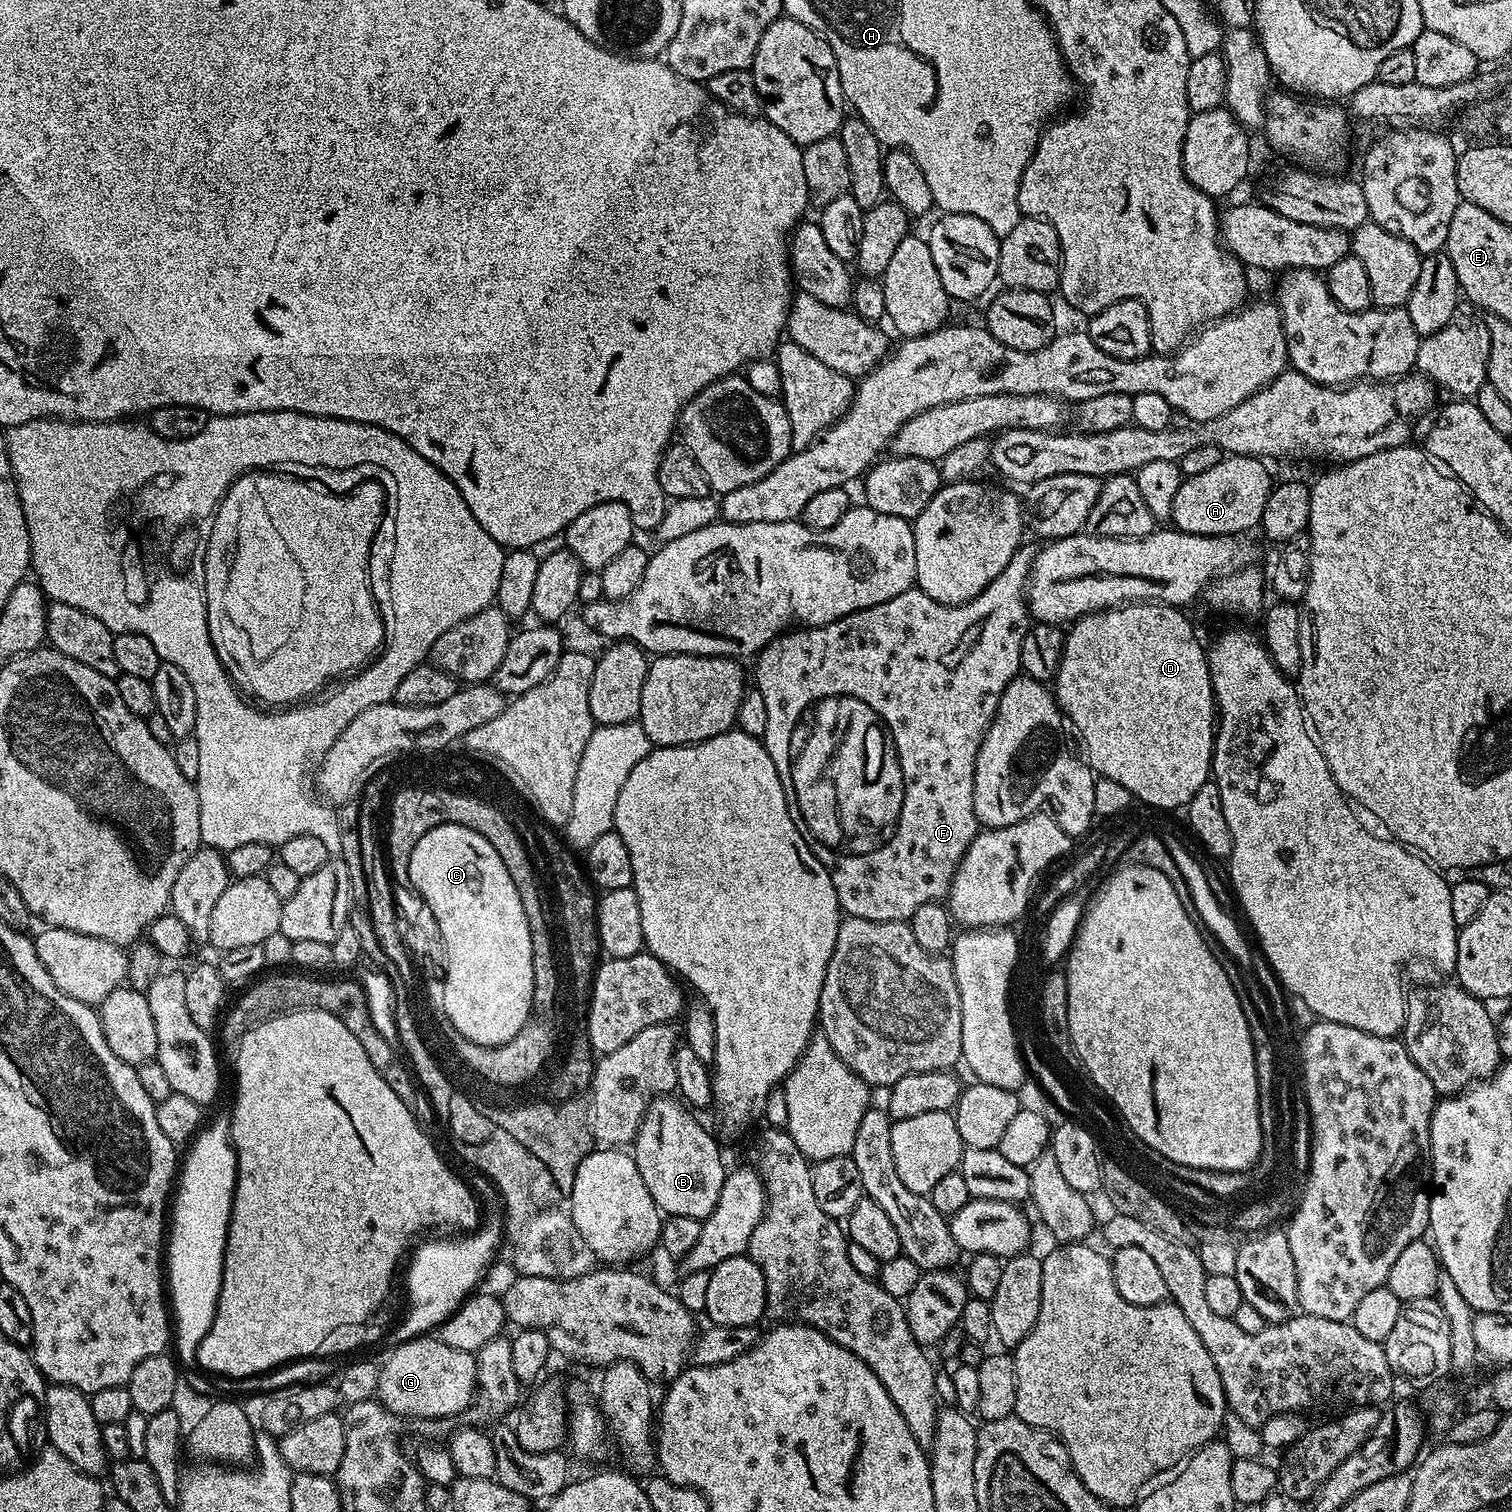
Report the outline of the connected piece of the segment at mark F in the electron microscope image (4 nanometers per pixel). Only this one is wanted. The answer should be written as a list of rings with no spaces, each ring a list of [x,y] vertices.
[[[1016,552],[1006,570],[1002,570],[1002,574],[998,574],[998,578],[994,578],[994,582],[990,582],[982,594],[964,604],[943,604],[930,598],[930,594],[921,588],[913,586],[898,594],[898,598],[890,598],[890,602],[852,612],[822,628],[801,628],[777,635],[755,657],[754,688],[762,694],[762,702],[766,702],[766,730],[762,737],[764,749],[778,770],[790,818],[794,818],[798,834],[802,834],[806,846],[810,846],[812,853],[819,856],[828,867],[834,890],[838,894],[841,913],[874,922],[908,922],[911,921],[914,910],[923,904],[935,904],[947,897],[948,886],[978,831],[978,821],[974,814],[976,755],[988,733],[988,727],[1000,709],[1000,699],[1006,686],[1022,672],[1022,638],[1026,638],[1030,627],[1028,601],[1025,599],[1030,556],[1026,552]]]

